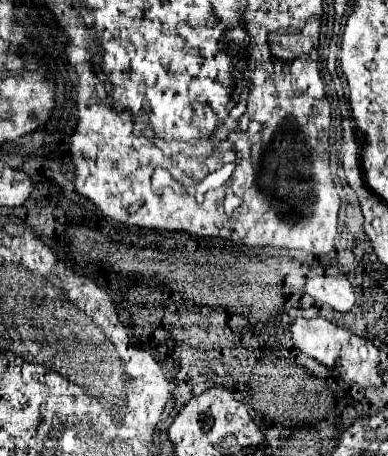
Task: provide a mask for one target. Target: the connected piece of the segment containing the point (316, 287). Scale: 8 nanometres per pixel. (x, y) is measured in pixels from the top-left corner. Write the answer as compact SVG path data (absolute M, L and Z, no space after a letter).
M315 277L305 285L307 295L329 305L335 311L349 311L355 305L355 291L347 279Z

